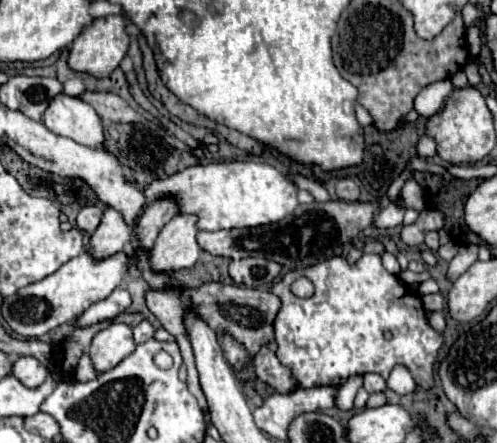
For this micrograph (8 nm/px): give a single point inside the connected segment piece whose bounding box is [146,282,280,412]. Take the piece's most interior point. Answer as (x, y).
(248, 314)

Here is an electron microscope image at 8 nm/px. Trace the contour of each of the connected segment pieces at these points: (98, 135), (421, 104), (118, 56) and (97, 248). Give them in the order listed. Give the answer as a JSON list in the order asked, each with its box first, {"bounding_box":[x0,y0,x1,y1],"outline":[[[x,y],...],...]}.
[{"bounding_box":[44,94,104,148],"outline":[[[58,94],[44,114],[44,124],[58,136],[90,148],[104,148],[102,120],[96,110],[80,98]]]},{"bounding_box":[414,80,452,118],"outline":[[[450,80],[434,82],[434,84],[430,84],[430,86],[426,86],[426,88],[422,88],[422,90],[418,92],[418,96],[416,96],[416,100],[414,100],[414,110],[416,110],[420,116],[430,118],[430,116],[434,116],[434,114],[442,108],[442,104],[444,104],[444,100],[450,96],[450,92],[452,92]]]},{"bounding_box":[68,16,130,78],"outline":[[[122,16],[96,18],[72,42],[72,48],[70,48],[70,54],[68,54],[68,66],[74,72],[84,72],[84,74],[90,74],[94,78],[106,78],[106,76],[112,74],[114,68],[118,68],[120,60],[126,56],[128,42],[130,40],[128,40],[128,34],[124,30],[124,18]]]},{"bounding_box":[90,206,130,262],"outline":[[[108,206],[104,210],[100,226],[90,236],[90,254],[92,254],[92,258],[98,262],[98,260],[104,260],[108,256],[114,256],[114,254],[122,252],[128,242],[130,242],[128,224],[124,222],[122,214],[118,214],[118,210]]]}]

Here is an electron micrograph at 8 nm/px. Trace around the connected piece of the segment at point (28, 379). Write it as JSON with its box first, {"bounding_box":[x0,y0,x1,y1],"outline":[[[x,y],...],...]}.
{"bounding_box":[12,356,48,388],"outline":[[[22,356],[14,362],[14,372],[12,372],[26,388],[38,388],[46,378],[48,378],[48,368],[42,366],[36,358],[32,356]]]}

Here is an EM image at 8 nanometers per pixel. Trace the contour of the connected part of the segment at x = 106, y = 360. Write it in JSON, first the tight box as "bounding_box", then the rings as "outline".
{"bounding_box":[88,324,136,374],"outline":[[[110,324],[94,336],[88,354],[96,374],[102,374],[132,354],[134,348],[136,344],[132,338],[132,328],[126,324]]]}

